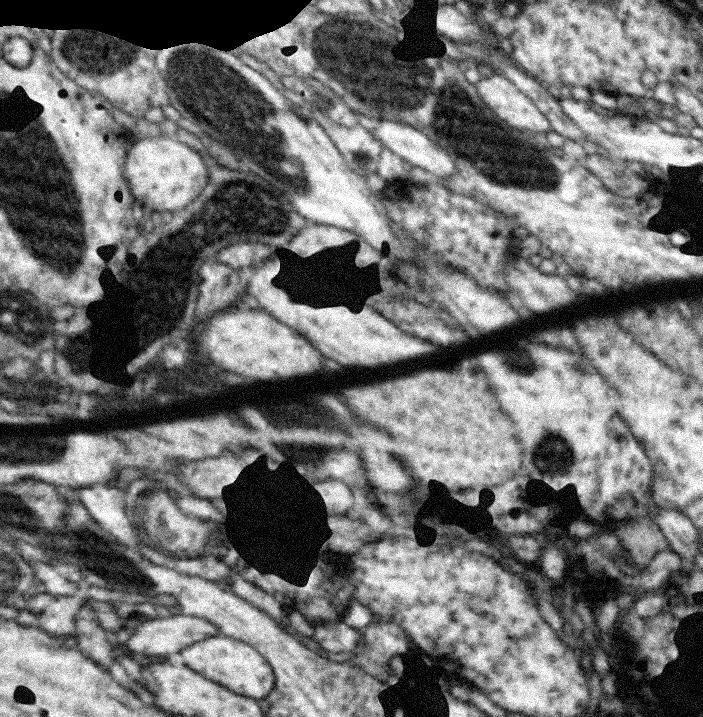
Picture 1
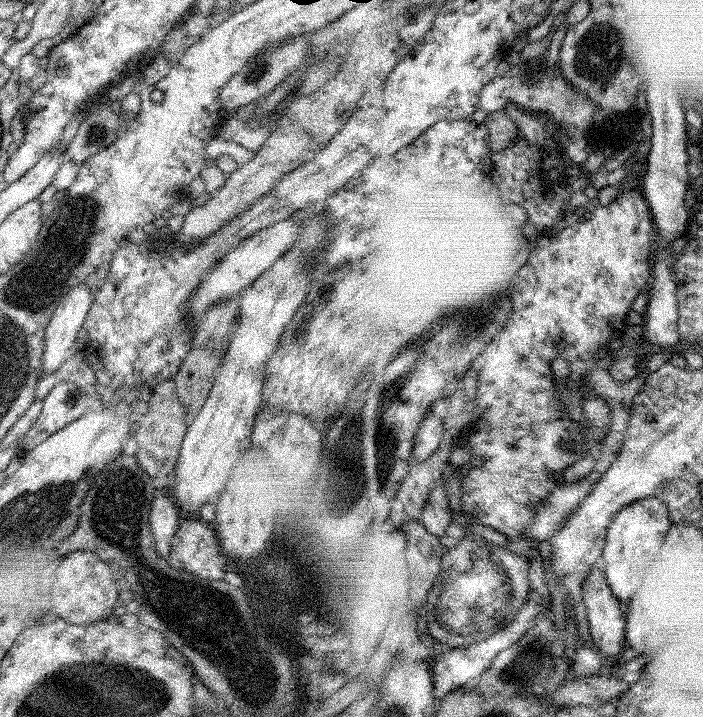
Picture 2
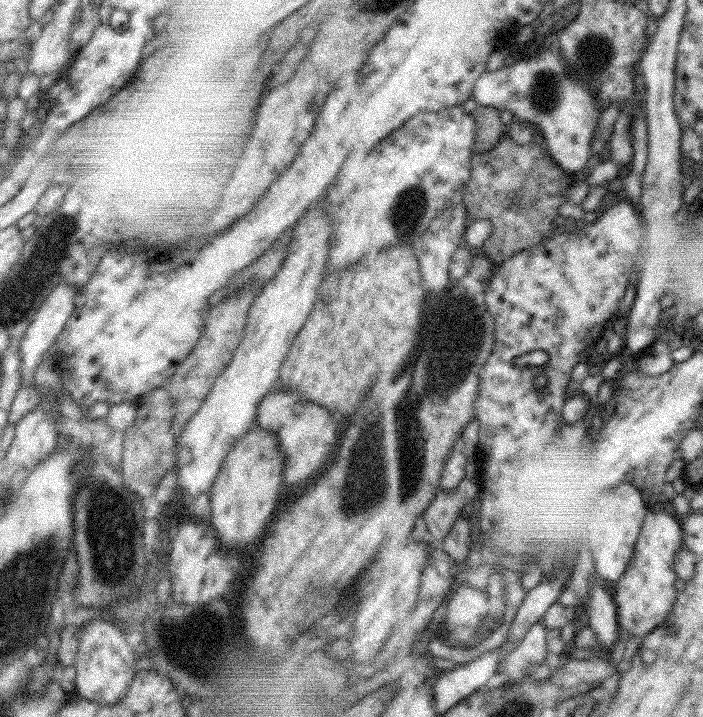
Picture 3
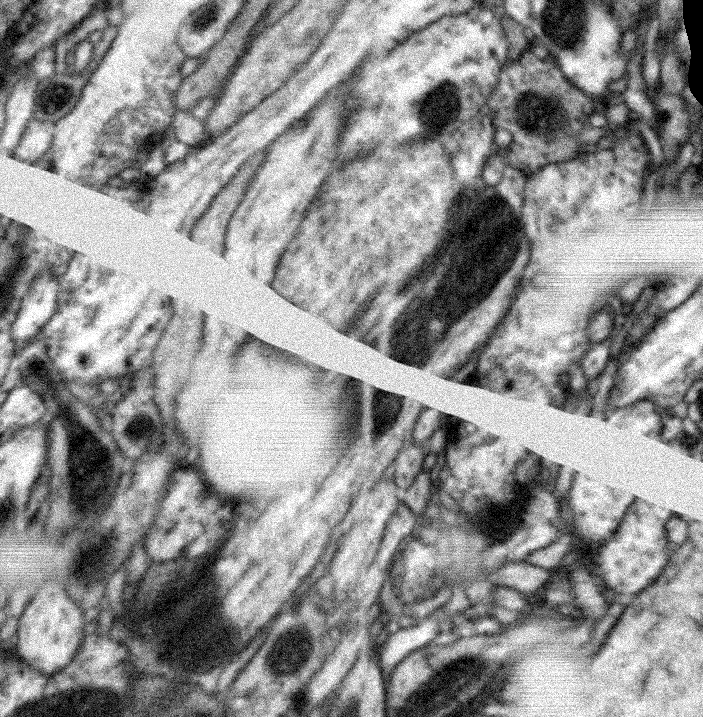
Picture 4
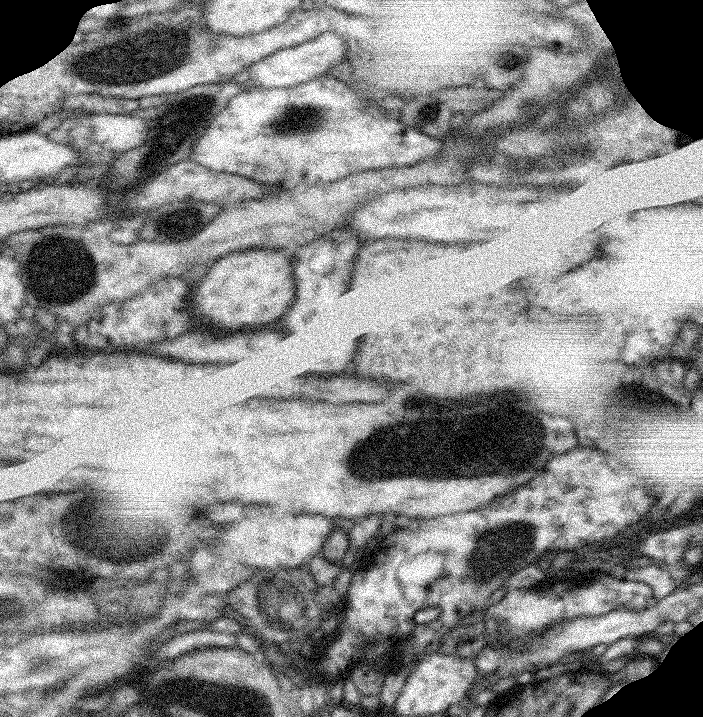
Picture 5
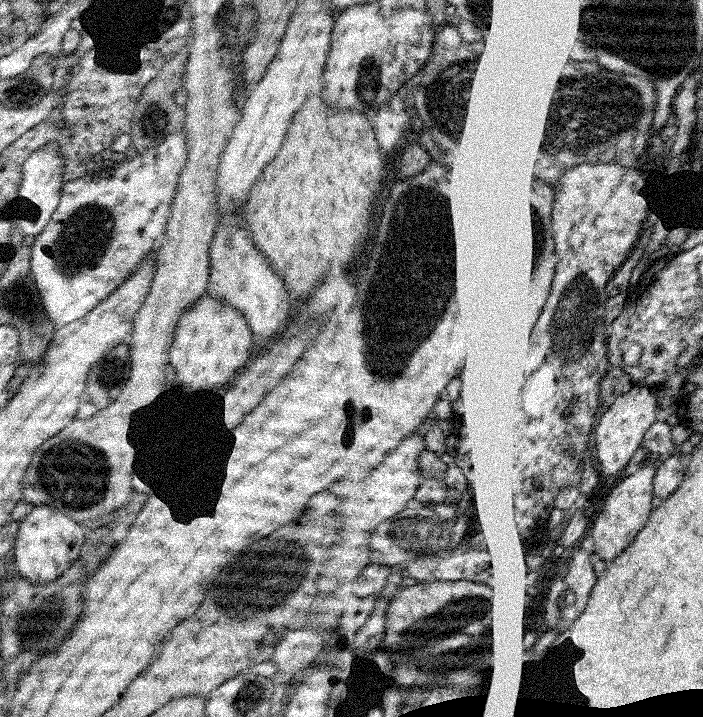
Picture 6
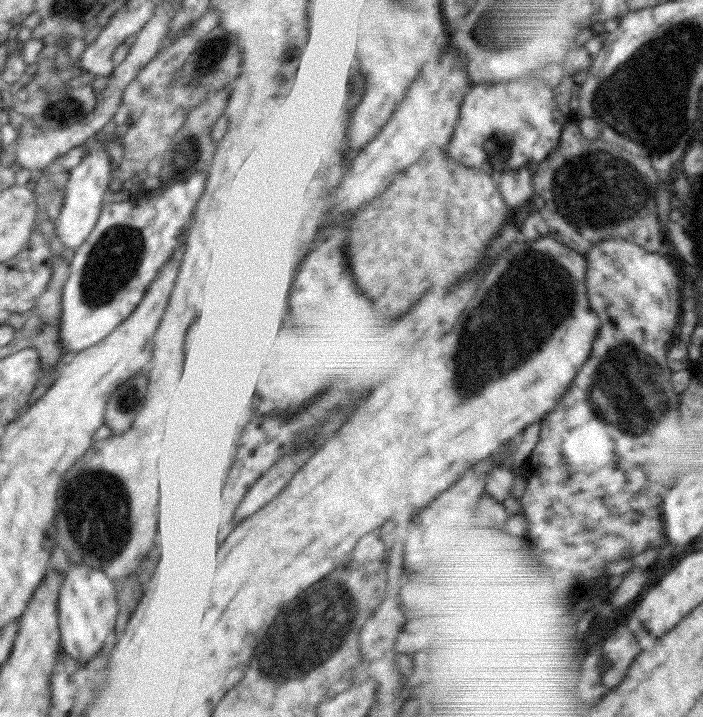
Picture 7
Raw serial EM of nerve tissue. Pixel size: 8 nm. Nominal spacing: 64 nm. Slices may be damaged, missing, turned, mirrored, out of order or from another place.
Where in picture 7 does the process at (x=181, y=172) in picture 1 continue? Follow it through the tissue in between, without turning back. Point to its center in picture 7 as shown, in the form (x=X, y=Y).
(x=88, y=608)

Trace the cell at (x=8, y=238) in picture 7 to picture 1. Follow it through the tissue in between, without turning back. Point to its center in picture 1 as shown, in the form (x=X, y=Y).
(x=505, y=101)

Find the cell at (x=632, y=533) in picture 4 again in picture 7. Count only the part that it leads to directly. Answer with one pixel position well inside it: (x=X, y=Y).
(x=687, y=586)

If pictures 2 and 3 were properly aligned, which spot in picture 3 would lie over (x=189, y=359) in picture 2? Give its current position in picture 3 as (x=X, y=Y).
(x=189, y=361)

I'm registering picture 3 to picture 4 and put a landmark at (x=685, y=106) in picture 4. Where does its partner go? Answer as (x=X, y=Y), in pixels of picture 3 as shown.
(x=675, y=176)

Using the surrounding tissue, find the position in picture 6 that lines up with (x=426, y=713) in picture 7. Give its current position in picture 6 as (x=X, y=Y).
(x=384, y=645)

